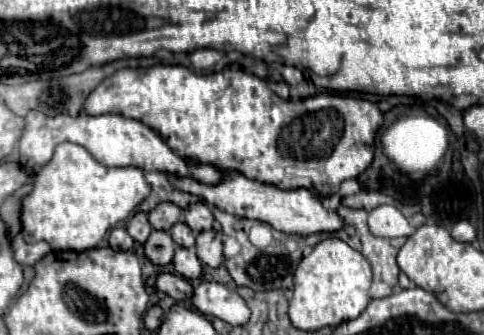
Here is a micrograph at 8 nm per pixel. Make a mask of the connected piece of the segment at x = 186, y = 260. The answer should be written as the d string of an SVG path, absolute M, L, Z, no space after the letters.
M176 247L172 263L174 263L176 273L180 273L182 277L186 277L188 281L198 279L200 273L202 273L202 263L196 257L196 249L194 247L188 247L188 249L186 247Z

